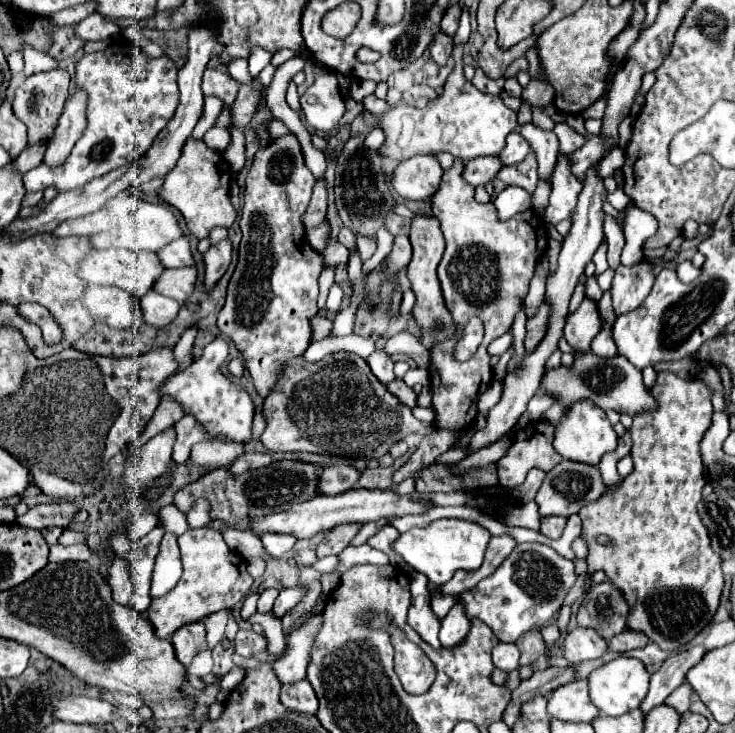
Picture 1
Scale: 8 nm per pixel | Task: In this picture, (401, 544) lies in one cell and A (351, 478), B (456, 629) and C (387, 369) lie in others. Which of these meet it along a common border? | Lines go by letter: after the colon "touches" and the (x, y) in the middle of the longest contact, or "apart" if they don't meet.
A: apart
B: apart
C: apart

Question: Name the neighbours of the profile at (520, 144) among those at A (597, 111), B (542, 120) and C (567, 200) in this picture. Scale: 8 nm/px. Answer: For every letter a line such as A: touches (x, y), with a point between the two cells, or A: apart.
A: apart
B: apart
C: apart

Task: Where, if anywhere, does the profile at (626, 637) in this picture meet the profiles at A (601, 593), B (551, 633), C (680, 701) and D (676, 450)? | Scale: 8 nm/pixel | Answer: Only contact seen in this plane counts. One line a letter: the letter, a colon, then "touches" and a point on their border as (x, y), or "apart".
A: touches (616, 634)
B: apart
C: apart
D: touches (640, 632)

